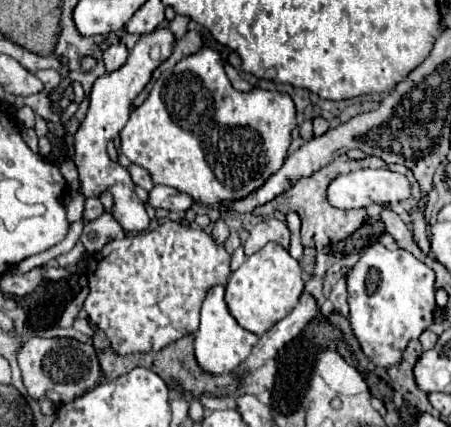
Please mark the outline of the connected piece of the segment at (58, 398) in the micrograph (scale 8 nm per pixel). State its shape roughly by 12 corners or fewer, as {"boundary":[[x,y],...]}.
{"boundary":[[33,336],[17,348],[27,392],[73,402],[103,382],[93,344]]}

